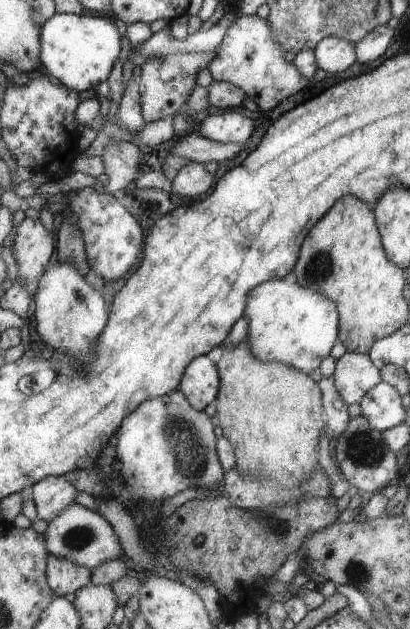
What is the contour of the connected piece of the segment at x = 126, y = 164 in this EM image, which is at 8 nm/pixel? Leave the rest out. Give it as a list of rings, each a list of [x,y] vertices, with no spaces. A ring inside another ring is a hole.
[[[110,141],[100,158],[104,162],[105,177],[108,178],[108,184],[103,187],[106,194],[120,194],[121,189],[140,176],[138,164],[141,153],[136,144]]]

